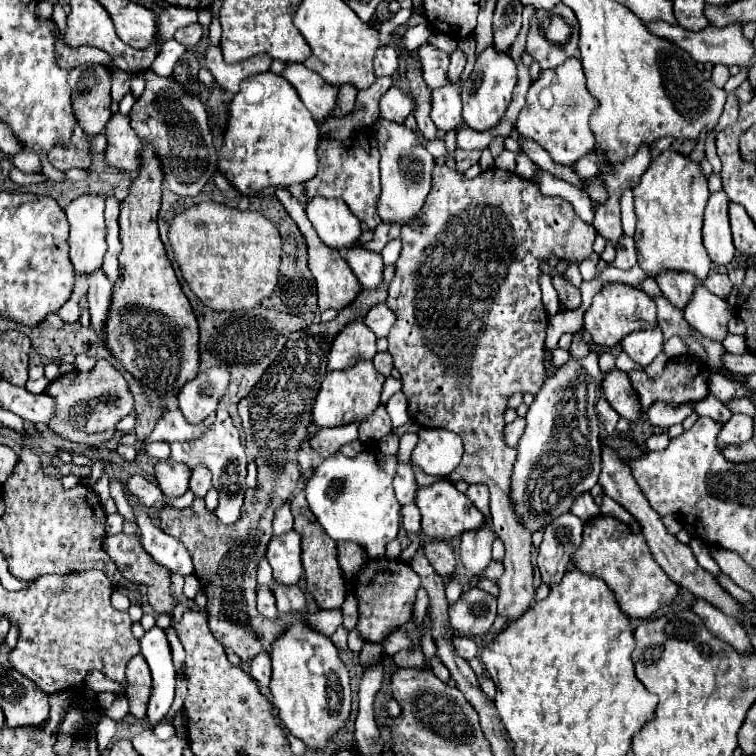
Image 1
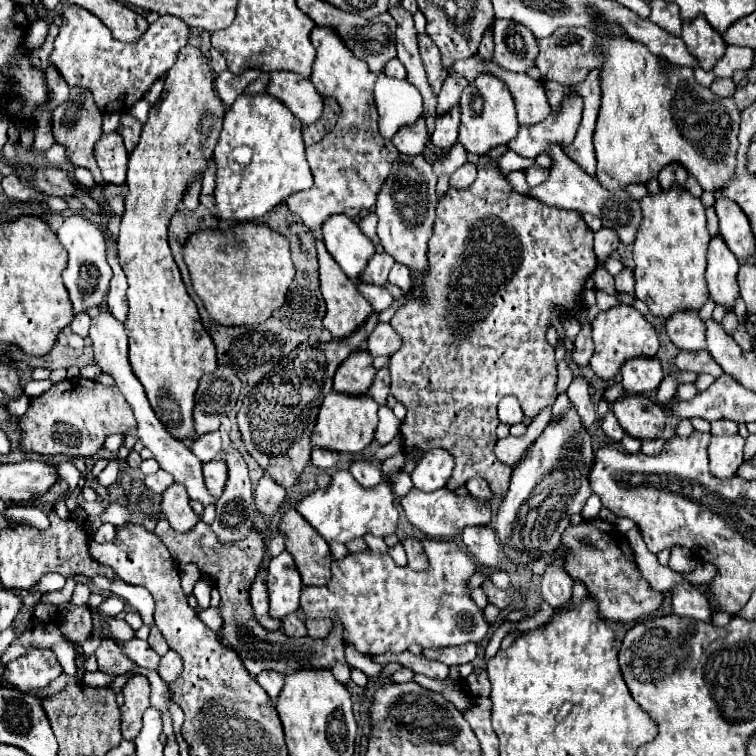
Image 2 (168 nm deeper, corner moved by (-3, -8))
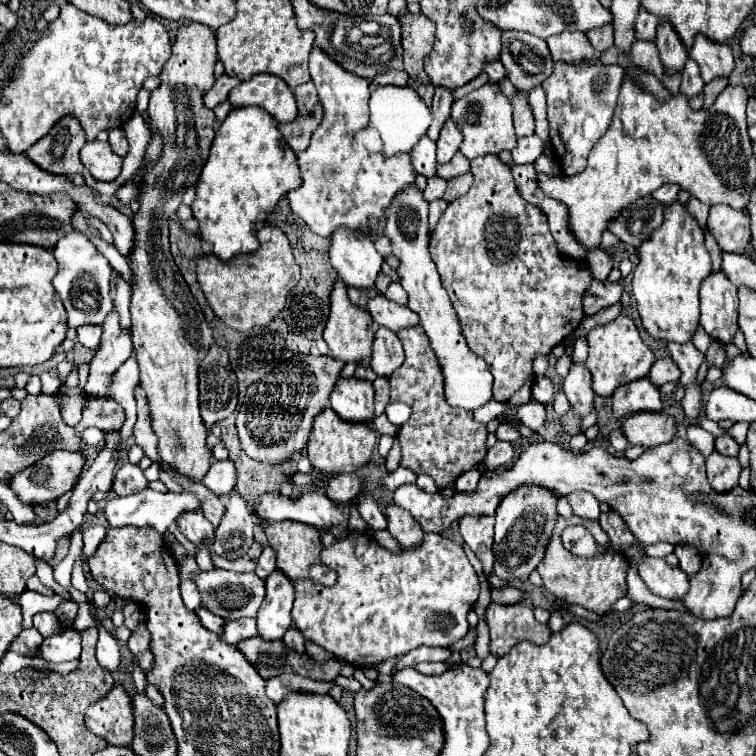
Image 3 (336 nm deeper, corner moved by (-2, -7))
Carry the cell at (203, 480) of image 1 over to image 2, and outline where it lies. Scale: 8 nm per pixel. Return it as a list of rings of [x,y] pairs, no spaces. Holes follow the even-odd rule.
[[[212,460],[212,462],[206,462],[204,464],[204,480],[206,480],[206,488],[210,490],[210,494],[214,498],[220,498],[222,496],[222,490],[224,490],[224,484],[226,484],[226,478],[228,478],[228,472],[226,472],[226,464],[224,460]]]

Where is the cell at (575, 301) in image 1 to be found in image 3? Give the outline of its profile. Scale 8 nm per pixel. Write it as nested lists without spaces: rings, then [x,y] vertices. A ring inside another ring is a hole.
[[[573,363],[569,375],[563,381],[563,391],[579,417],[585,417],[593,411],[593,387],[591,373],[585,363]]]

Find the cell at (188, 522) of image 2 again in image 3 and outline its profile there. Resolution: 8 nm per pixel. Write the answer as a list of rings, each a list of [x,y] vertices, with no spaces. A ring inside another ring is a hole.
[[[187,511],[179,515],[177,527],[195,545],[199,545],[205,539],[213,539],[213,531],[215,531],[215,527],[211,527],[211,523],[203,517],[201,511]]]

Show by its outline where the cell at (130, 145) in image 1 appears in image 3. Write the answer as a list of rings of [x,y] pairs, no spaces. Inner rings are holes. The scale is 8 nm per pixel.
[[[89,141],[81,149],[81,161],[99,181],[113,181],[121,173],[121,157],[113,153],[107,141]]]

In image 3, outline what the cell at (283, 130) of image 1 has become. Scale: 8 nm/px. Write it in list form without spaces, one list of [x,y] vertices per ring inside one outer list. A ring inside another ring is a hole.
[[[235,107],[217,129],[209,159],[197,183],[197,199],[191,205],[199,219],[199,233],[213,245],[213,253],[227,261],[239,253],[255,251],[255,225],[267,219],[277,201],[301,185],[295,151],[283,143],[279,123],[263,107]]]

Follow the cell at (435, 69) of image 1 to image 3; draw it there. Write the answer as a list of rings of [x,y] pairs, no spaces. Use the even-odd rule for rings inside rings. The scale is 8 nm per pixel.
[[[409,11],[399,17],[401,29],[403,29],[403,61],[405,61],[405,71],[409,77],[421,83],[429,83],[429,77],[423,71],[423,59],[429,55],[433,47],[433,35],[435,35],[435,25],[423,15],[411,15]]]

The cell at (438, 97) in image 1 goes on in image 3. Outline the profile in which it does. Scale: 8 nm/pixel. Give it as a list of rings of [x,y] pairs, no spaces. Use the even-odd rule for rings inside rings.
[[[449,119],[443,129],[441,129],[441,135],[437,139],[437,161],[439,163],[447,163],[451,161],[451,157],[457,153],[459,145],[461,145],[461,131],[457,129],[457,125]]]

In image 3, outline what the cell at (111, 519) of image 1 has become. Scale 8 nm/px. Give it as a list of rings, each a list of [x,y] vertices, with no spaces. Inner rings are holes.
[[[93,525],[93,527],[87,527],[87,529],[83,531],[83,543],[85,543],[85,545],[83,545],[83,555],[77,559],[79,563],[83,563],[89,555],[95,553],[95,549],[97,549],[99,543],[103,541],[105,533],[107,533],[107,529],[101,527],[101,525]]]

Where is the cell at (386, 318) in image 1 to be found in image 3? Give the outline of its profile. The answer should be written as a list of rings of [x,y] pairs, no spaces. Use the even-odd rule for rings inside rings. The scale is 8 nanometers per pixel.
[[[379,327],[375,333],[371,357],[369,357],[371,369],[377,375],[389,377],[403,363],[403,359],[405,359],[405,355],[403,355],[403,345],[401,345],[399,337],[391,329]]]

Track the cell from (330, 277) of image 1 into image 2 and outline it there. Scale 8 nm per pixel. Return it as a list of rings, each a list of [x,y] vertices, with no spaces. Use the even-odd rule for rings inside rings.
[[[316,240],[316,248],[318,248],[318,260],[320,260],[322,296],[328,306],[326,316],[324,316],[324,328],[332,334],[332,338],[346,338],[348,334],[354,334],[374,310],[368,304],[368,300],[358,292],[356,284],[352,280],[348,280],[348,276],[344,276],[344,272],[340,272],[340,266],[336,266],[332,256],[328,256],[328,250],[324,248],[322,240]]]

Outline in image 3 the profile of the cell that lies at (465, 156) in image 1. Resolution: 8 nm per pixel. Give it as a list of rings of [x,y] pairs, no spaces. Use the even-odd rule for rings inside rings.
[[[465,173],[465,175],[453,177],[453,179],[449,181],[449,185],[447,185],[447,191],[445,191],[443,199],[445,199],[445,201],[453,201],[453,199],[465,195],[465,193],[469,191],[471,183],[473,183],[473,175],[471,175],[471,173]]]

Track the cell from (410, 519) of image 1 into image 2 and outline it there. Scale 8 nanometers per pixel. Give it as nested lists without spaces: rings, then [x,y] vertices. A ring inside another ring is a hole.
[[[424,538],[424,548],[430,564],[424,572],[400,568],[388,554],[372,550],[350,552],[346,558],[334,560],[330,584],[302,588],[300,608],[304,616],[340,620],[344,642],[366,656],[404,652],[410,644],[444,648],[480,642],[490,626],[482,610],[470,600],[468,582],[476,572],[474,559],[454,542],[436,538]]]

